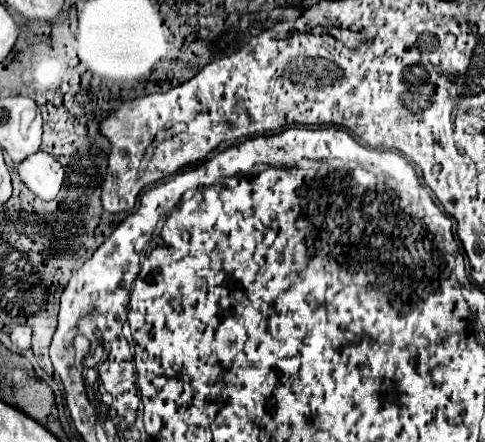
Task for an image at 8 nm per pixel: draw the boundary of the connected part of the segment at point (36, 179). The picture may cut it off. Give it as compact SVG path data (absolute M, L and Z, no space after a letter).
M36 152L18 164L22 182L42 200L52 200L64 184L64 168L48 152Z

